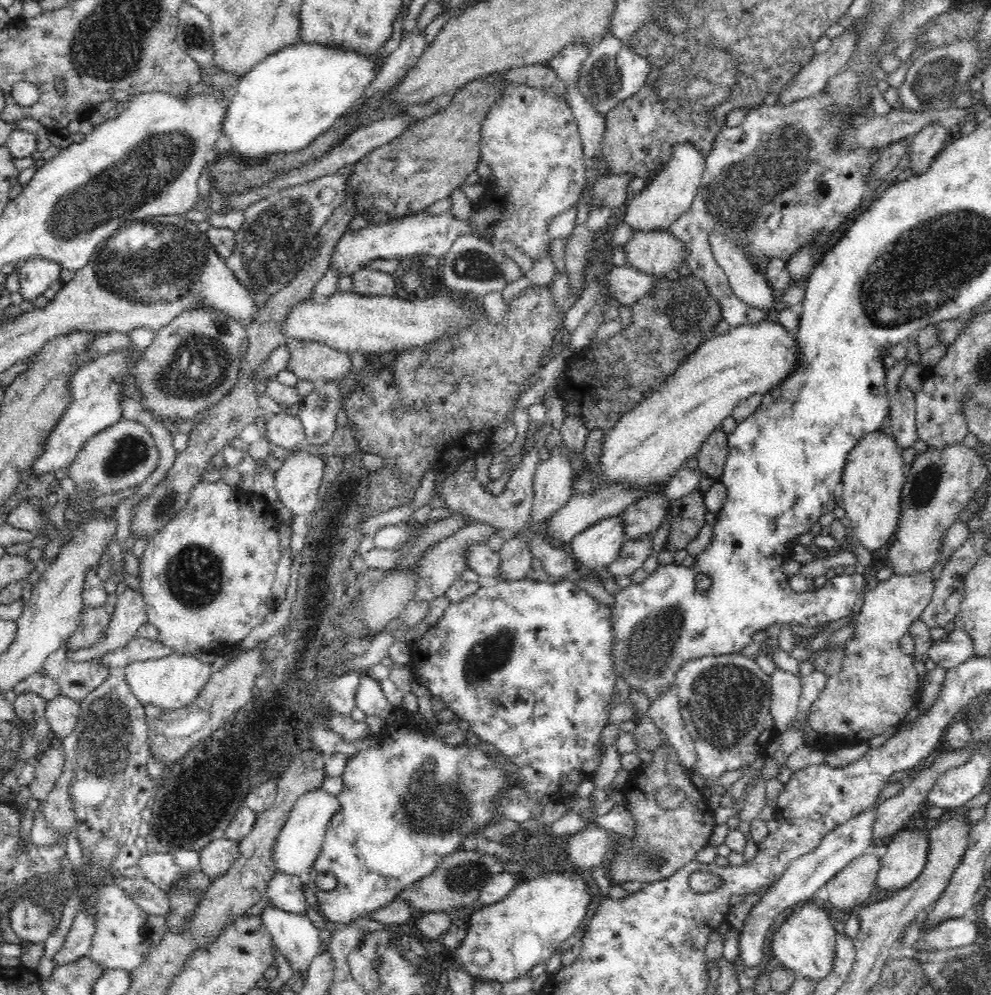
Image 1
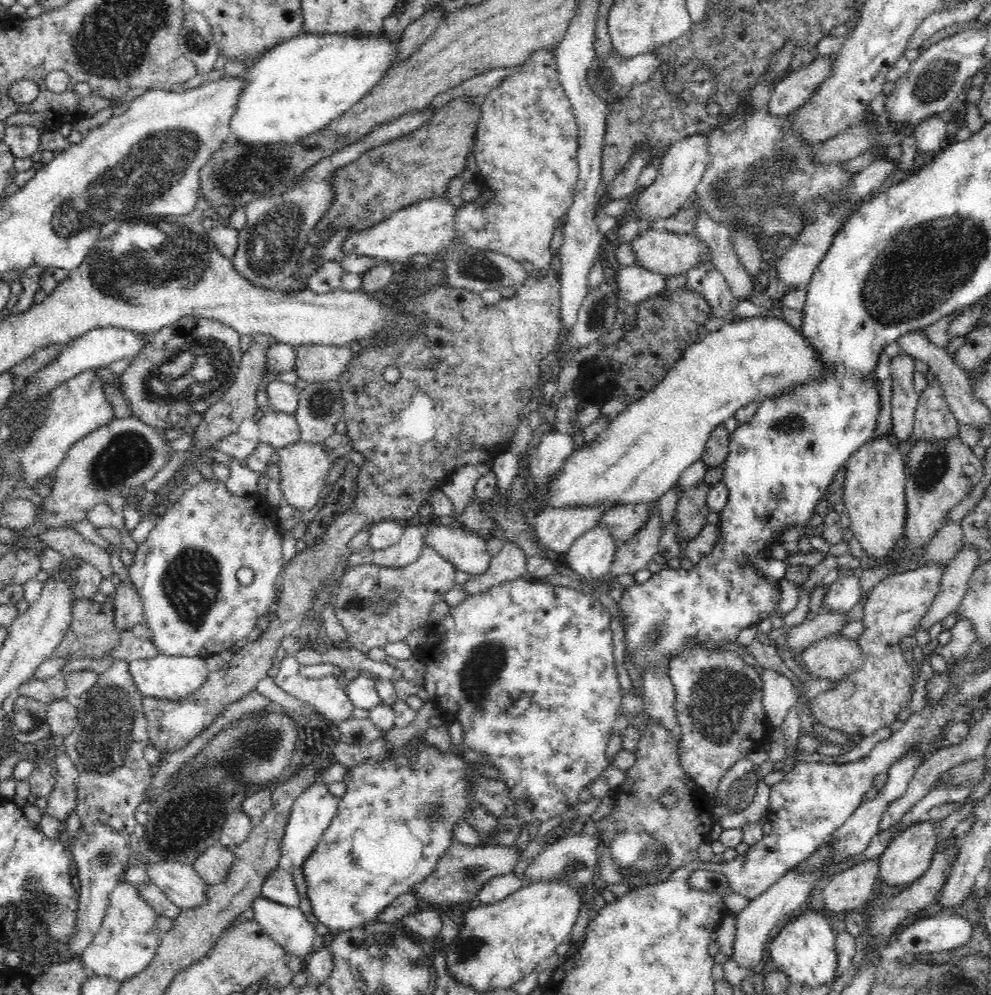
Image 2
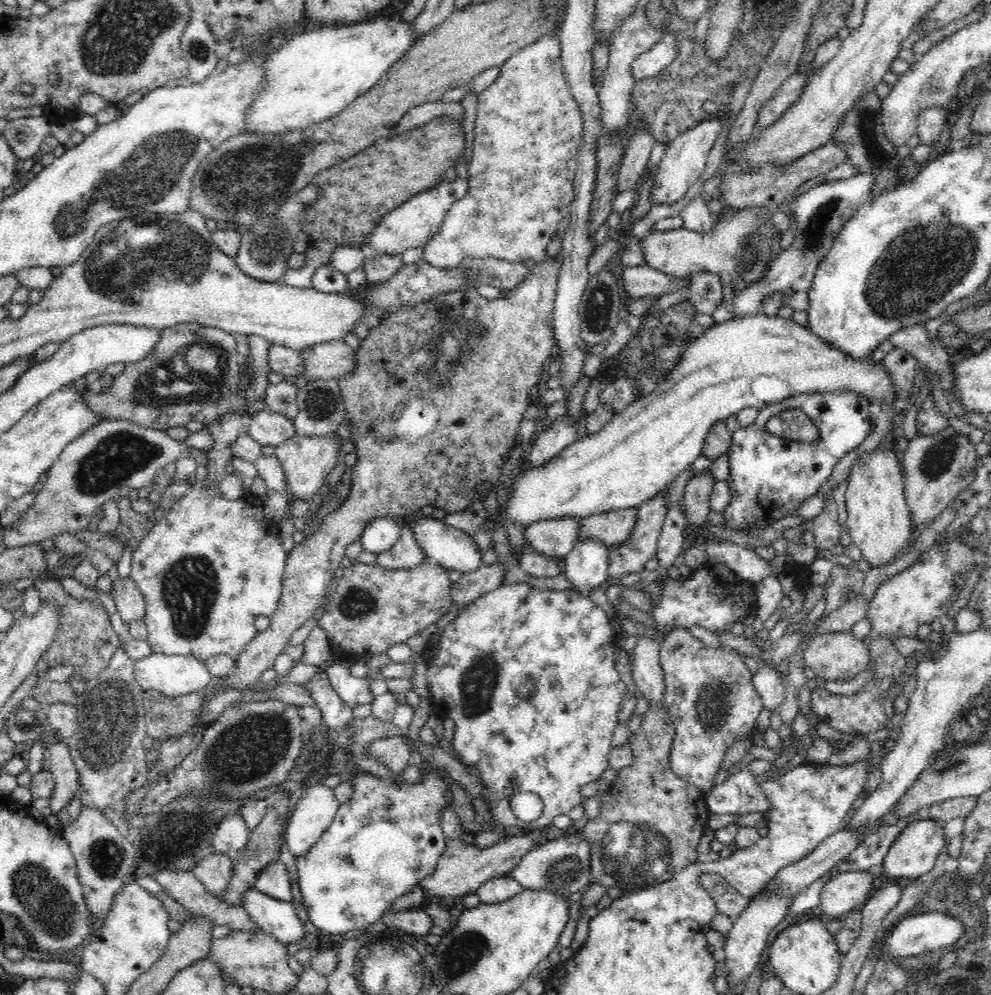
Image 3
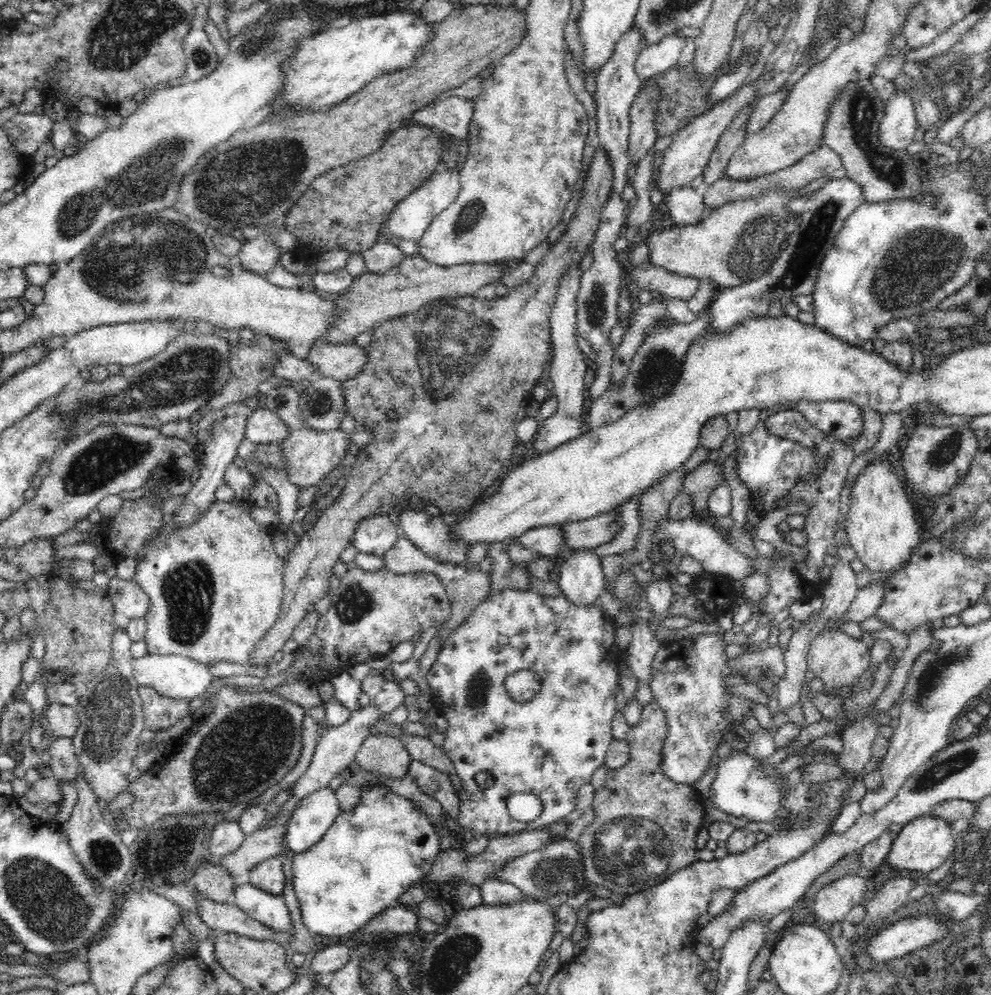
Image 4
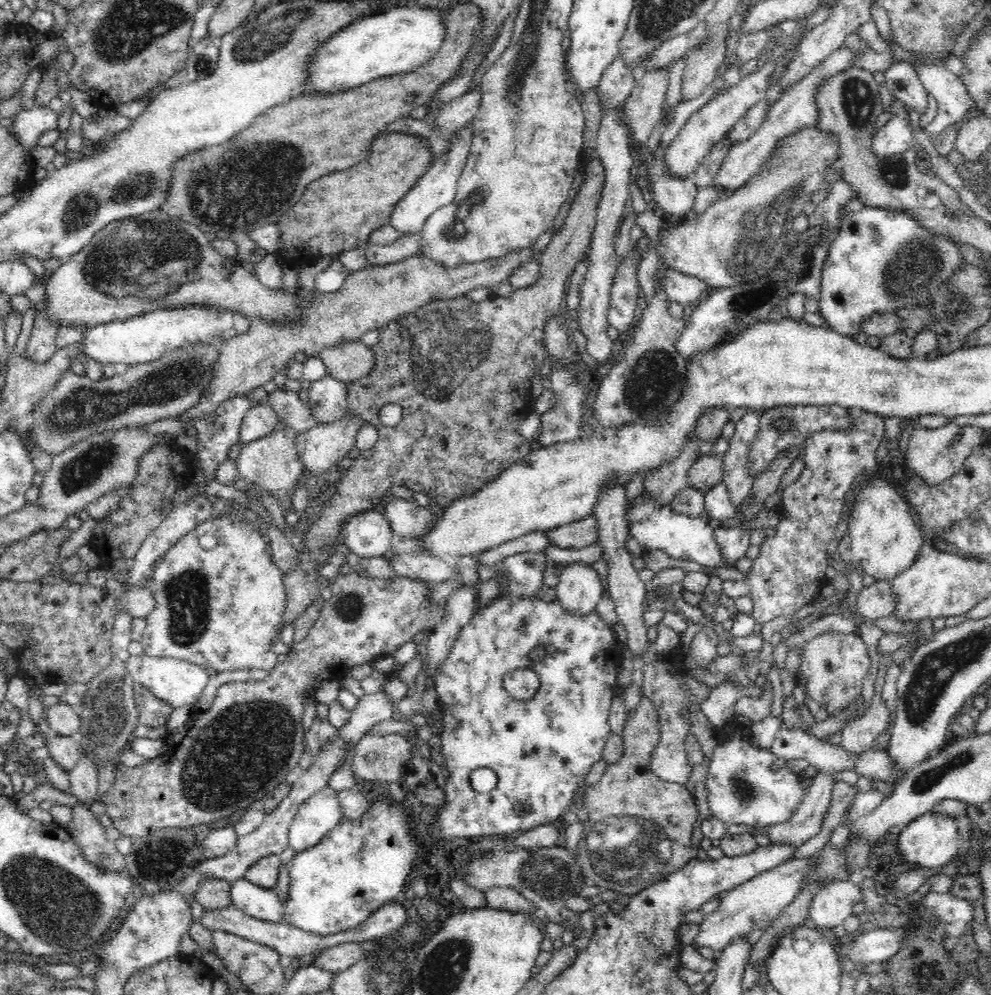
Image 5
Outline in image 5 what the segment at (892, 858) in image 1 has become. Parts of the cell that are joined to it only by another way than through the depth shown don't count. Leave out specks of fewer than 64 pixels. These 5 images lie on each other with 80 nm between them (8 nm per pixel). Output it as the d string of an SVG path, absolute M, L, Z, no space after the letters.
M933 810L925 812L909 822L906 826L899 828L897 839L901 858L910 863L918 864L923 868L938 868L943 867L956 860L960 843L958 839L958 824L956 818L935 813Z

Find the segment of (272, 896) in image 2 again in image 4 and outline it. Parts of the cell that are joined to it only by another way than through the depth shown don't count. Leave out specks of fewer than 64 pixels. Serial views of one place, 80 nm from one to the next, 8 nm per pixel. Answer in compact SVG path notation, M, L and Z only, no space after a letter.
M268 858L247 872L248 882L266 892L282 896L286 880L282 865L283 858Z

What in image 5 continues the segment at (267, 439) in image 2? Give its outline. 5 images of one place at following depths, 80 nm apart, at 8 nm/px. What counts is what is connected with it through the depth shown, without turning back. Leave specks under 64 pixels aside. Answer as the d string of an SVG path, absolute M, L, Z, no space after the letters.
M270 404L250 407L240 427L240 441L249 443L270 434L278 421L279 417Z

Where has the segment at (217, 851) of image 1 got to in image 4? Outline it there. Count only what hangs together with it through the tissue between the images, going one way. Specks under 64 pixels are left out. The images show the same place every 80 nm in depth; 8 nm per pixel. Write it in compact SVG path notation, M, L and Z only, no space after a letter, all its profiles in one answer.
M212 862L202 865L190 879L204 898L220 904L232 901L236 879L220 864Z

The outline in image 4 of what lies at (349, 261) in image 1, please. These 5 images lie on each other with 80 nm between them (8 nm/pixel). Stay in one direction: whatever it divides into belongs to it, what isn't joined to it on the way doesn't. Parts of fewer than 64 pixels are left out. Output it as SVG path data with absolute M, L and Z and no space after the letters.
M445 166L438 168L432 177L415 188L395 206L388 222L384 222L385 226L379 232L379 241L390 242L392 238L400 238L417 243L422 240L432 219L456 200L461 189L459 176L458 168L452 168L452 170Z

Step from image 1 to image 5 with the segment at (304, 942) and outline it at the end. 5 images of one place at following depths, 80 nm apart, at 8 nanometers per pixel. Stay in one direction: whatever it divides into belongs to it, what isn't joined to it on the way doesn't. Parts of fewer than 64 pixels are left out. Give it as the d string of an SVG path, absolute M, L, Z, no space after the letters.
M242 877L232 883L230 896L231 904L245 915L265 921L284 922L283 904L273 889L260 887Z

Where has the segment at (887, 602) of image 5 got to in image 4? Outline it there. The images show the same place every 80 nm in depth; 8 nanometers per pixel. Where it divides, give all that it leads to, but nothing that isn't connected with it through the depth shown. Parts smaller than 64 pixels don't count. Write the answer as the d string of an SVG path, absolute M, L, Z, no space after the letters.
M873 580L872 584L859 590L848 613L844 617L832 620L832 624L836 626L841 622L862 623L877 616L878 610L884 605L885 593L885 582Z

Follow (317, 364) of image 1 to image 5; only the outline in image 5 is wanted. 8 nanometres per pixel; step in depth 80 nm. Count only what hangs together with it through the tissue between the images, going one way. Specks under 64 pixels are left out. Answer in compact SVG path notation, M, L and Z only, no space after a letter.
M361 340L326 347L316 355L322 359L329 377L346 384L370 374L374 366L374 351Z

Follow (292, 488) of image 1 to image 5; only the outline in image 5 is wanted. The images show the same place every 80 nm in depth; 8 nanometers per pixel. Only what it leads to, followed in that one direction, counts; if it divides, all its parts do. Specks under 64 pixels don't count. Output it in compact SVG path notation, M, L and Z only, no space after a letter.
M346 413L340 420L320 423L296 436L296 447L302 461L302 472L320 476L329 468L356 453L356 433L366 421Z

